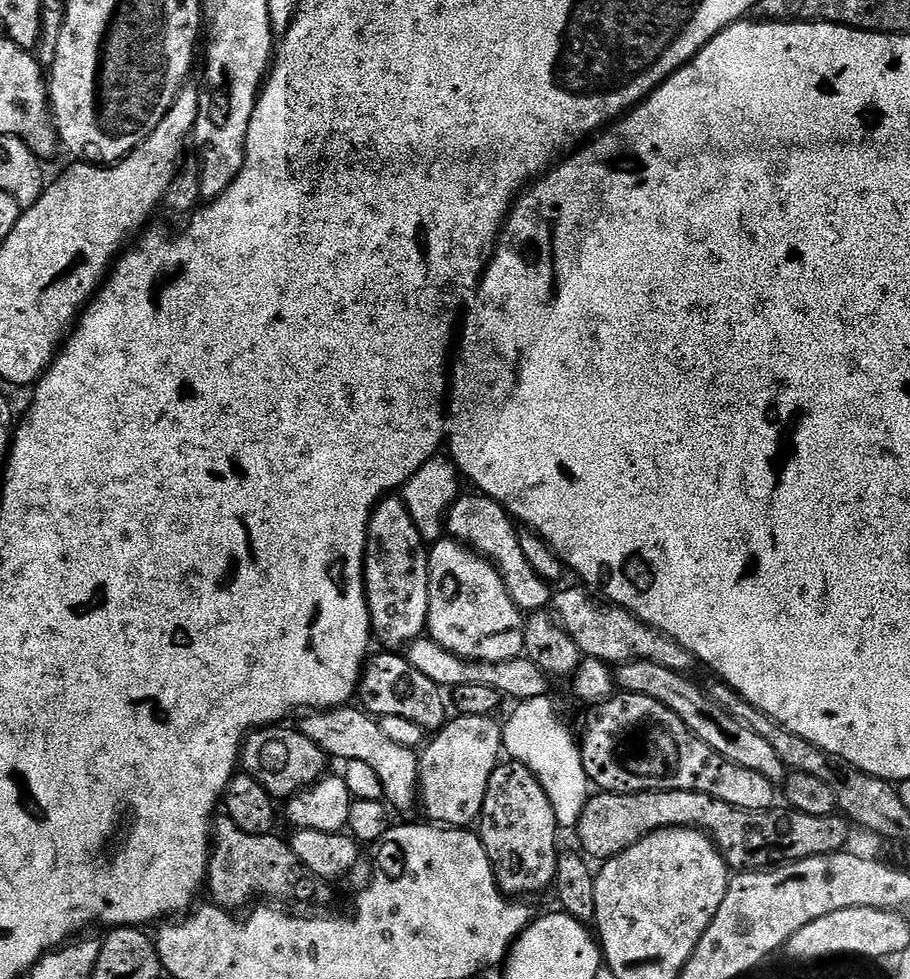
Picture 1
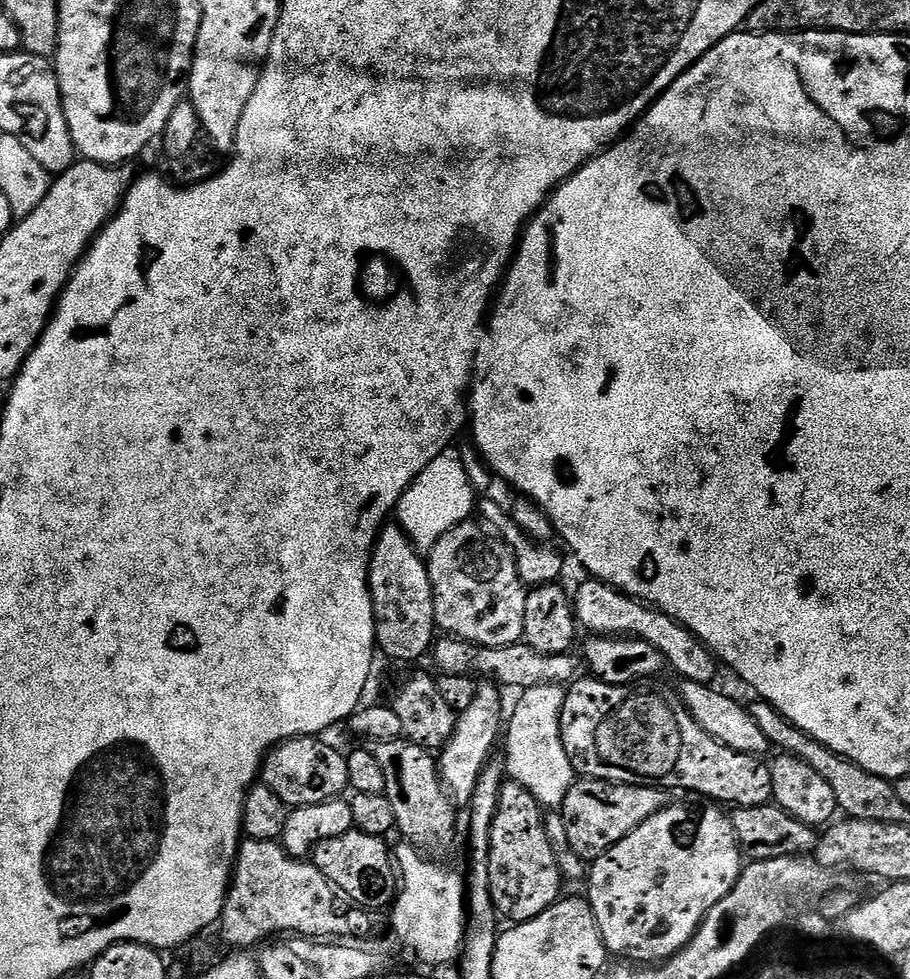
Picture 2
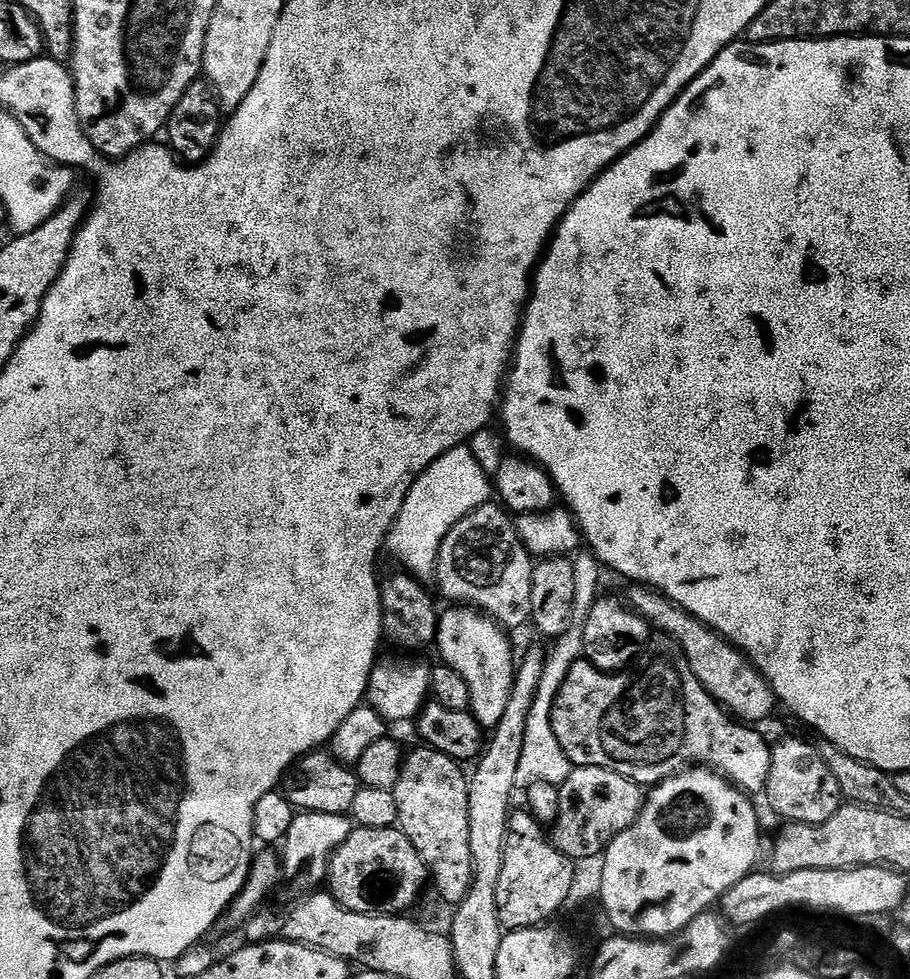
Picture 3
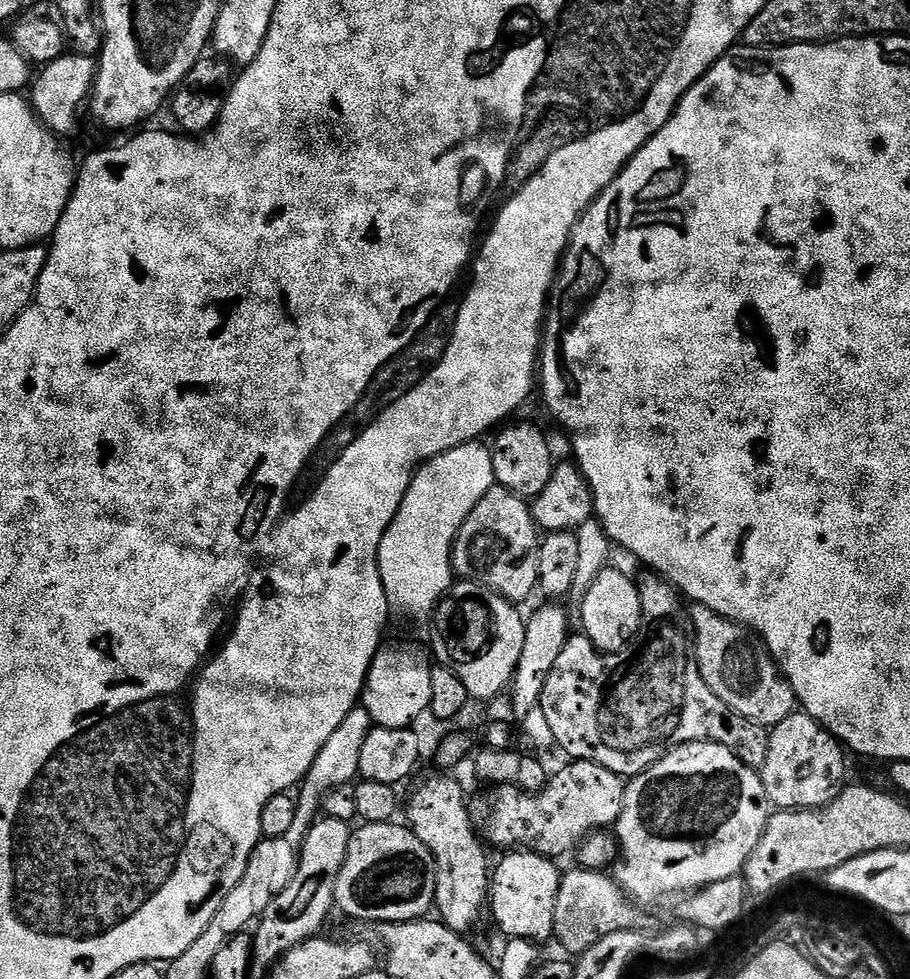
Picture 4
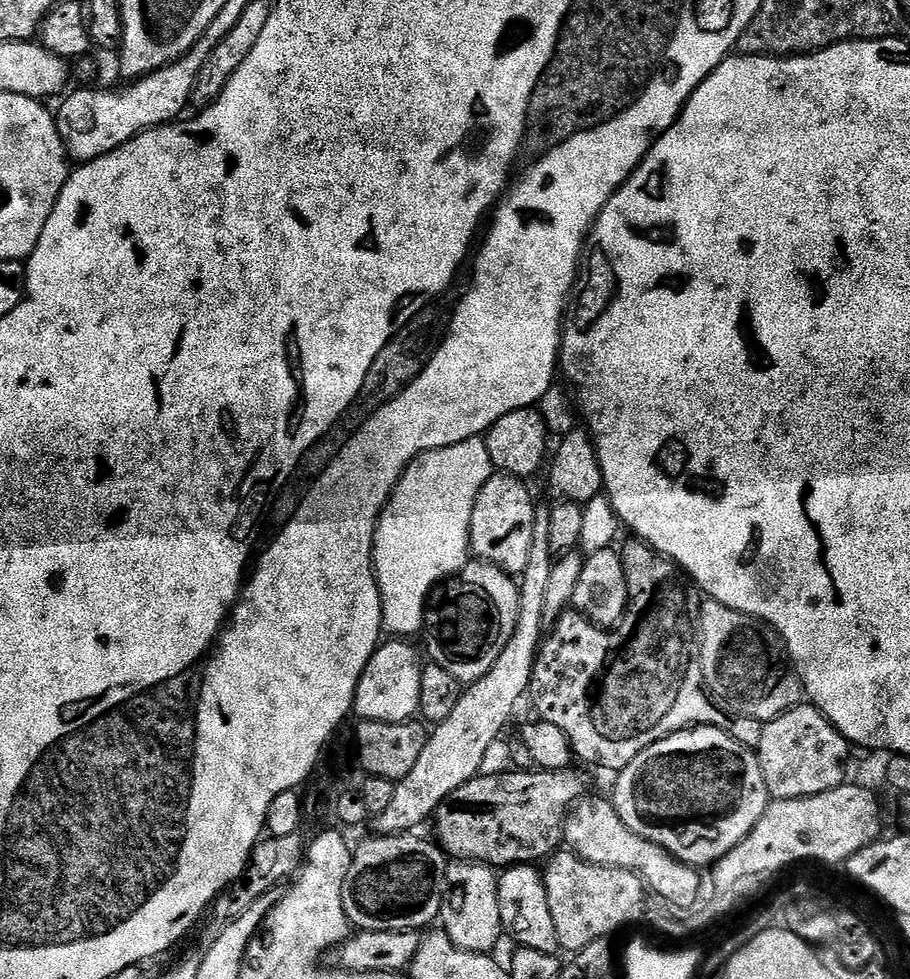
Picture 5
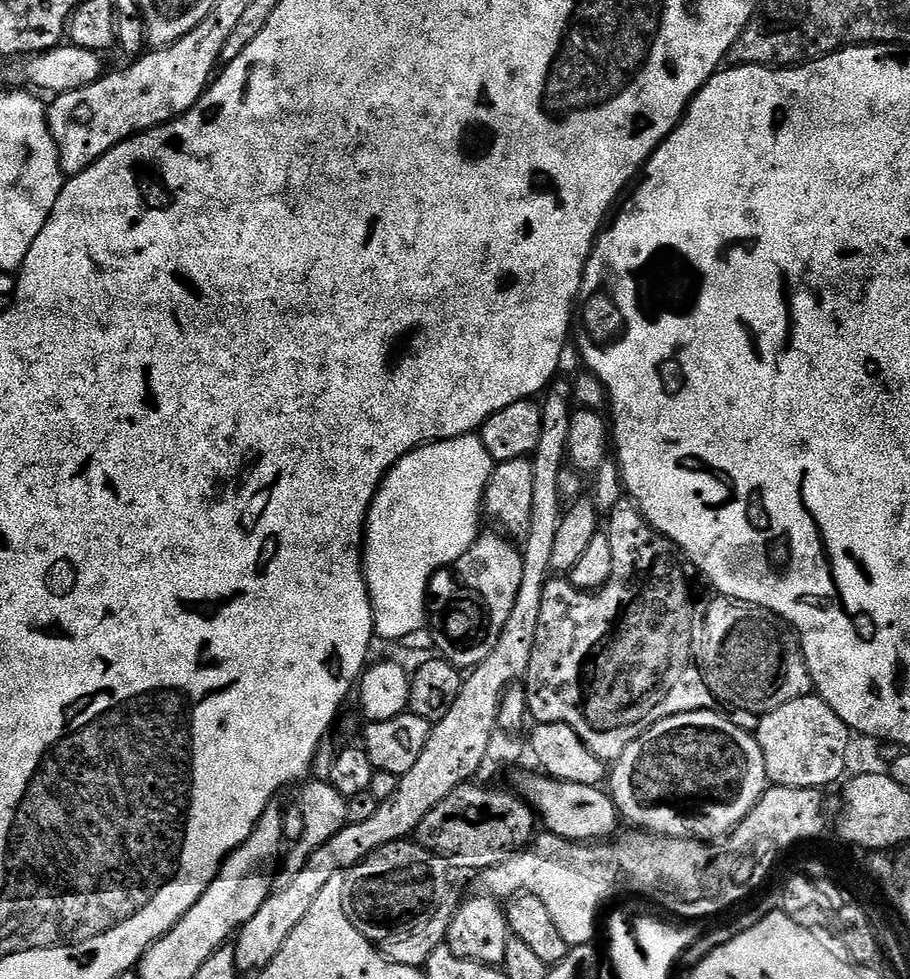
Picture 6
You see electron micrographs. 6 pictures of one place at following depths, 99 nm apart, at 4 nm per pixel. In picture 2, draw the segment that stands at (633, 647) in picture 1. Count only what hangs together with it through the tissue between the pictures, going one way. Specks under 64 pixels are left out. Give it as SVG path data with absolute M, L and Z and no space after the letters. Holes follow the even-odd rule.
M584 578L580 589L574 592L574 607L576 622L592 636L626 636L642 642L650 642L654 650L664 655L667 667L677 672L677 677L711 685L716 676L718 661L712 651L701 642L689 628L682 627L678 621L672 620L665 612L659 612L650 604L637 600L635 596L628 596L619 592L609 584L604 584L595 578Z

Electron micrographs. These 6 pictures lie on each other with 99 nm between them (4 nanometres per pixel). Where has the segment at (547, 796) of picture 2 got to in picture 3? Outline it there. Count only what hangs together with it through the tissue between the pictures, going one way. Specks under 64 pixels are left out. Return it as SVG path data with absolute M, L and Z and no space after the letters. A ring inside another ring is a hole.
M584 550L572 560L574 566L574 614L570 618L570 626L566 626L563 634L555 637L552 653L547 653L544 662L542 682L538 682L538 694L534 698L534 706L530 706L530 718L526 718L526 742L522 745L522 762L518 762L517 785L527 786L534 782L550 782L564 784L574 767L566 758L562 746L558 746L558 734L554 734L552 707L558 698L558 690L577 660L584 654L584 639L586 638L586 618L600 592L600 572L602 565L591 551Z

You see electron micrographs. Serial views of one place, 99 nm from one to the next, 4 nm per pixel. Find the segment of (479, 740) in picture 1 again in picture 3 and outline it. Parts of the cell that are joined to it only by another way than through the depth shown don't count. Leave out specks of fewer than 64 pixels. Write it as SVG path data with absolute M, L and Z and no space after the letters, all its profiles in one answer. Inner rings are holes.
M452 606L448 613L443 613L443 623L439 625L435 647L440 648L439 659L443 663L448 664L454 670L458 670L458 674L462 674L462 679L466 681L466 686L470 686L470 711L474 719L480 723L480 727L485 730L491 730L498 726L498 722L502 722L502 714L506 714L506 706L510 703L510 694L514 686L514 678L516 677L516 664L514 656L512 660L512 644L508 641L509 633L501 628L495 620L489 616L481 614L479 611L473 610L468 606ZM456 636L464 643L464 652L456 652Z

